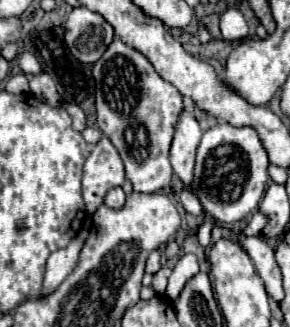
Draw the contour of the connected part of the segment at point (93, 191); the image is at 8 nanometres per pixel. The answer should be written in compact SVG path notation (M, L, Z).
M102 136L84 164L82 196L86 202L86 212L94 214L96 208L104 202L104 196L112 188L122 186L124 180L122 158L114 144L106 136Z

